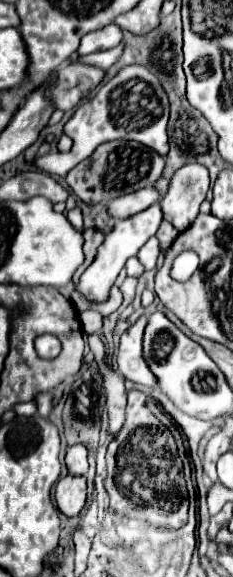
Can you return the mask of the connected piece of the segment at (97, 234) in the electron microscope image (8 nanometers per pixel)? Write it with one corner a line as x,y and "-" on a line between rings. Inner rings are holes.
85,229
85,231
83,231
83,237
85,237
85,245
83,245
83,249
85,249
85,265
77,269
77,273
75,273
75,277
73,277
75,283
77,283
77,277
83,273
83,269
85,269
85,267
95,259
97,247
103,243
105,233
99,231
99,229

